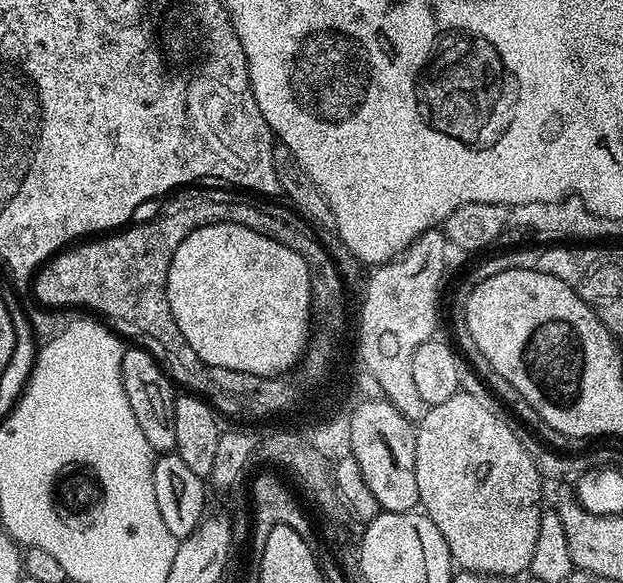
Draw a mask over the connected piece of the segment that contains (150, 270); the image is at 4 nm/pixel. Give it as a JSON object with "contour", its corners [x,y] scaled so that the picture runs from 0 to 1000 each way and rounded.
{"contour":[[[331,333],[278,340],[271,341],[274,346],[255,374],[241,374],[236,381],[217,379],[175,405],[138,412],[88,436],[51,479],[56,508],[74,525],[133,525],[138,530],[133,533],[165,539],[157,542],[178,545],[170,549],[180,554],[191,575],[204,581],[217,580],[222,585],[217,588],[233,590],[233,600],[244,612],[265,616],[265,599],[249,585],[254,580],[295,580],[295,569],[289,569],[273,533],[266,499],[270,460],[283,425],[289,425],[294,412],[315,391],[348,381],[377,381],[474,429],[498,456],[498,530],[502,544],[517,552],[541,549],[549,525],[535,515],[546,504],[549,477],[543,472],[541,453],[523,437],[509,405],[496,395],[499,389],[493,376],[457,352],[438,360],[433,353],[413,353],[408,346],[355,346]]]}

